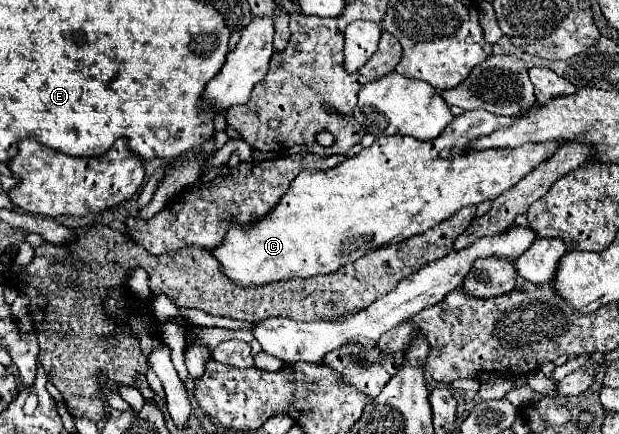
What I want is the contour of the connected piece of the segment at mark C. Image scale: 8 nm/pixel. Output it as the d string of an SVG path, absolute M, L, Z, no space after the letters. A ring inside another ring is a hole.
M468 111L456 117L440 139L418 141L408 137L378 137L372 147L362 149L358 155L326 171L302 171L276 203L268 215L250 227L232 223L224 241L210 249L218 259L218 265L226 279L238 287L260 287L276 281L288 281L294 277L314 277L320 273L334 273L340 267L354 263L368 251L384 245L400 243L408 237L420 235L440 221L448 219L466 205L478 205L486 199L496 199L506 189L514 187L524 175L534 171L542 161L550 159L556 151L556 143L522 145L518 149L488 149L480 153L464 153L466 143L480 135L488 135L510 123L514 117L498 117L488 111ZM442 149L452 149L452 159L440 159Z

